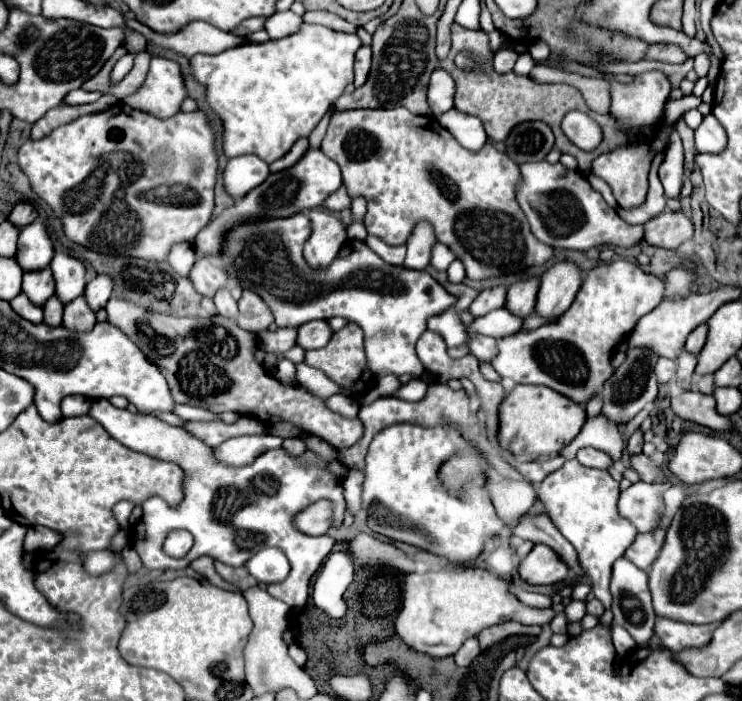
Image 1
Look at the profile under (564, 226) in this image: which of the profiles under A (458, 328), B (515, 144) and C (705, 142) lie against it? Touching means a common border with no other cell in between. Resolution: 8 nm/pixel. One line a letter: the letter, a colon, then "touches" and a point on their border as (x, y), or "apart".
A: apart
B: touches (531, 162)
C: apart

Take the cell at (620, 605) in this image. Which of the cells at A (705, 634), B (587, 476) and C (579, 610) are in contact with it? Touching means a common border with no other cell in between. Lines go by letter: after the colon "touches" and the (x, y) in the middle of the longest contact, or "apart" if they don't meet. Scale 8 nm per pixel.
A: touches (653, 626)
B: touches (610, 581)
C: apart

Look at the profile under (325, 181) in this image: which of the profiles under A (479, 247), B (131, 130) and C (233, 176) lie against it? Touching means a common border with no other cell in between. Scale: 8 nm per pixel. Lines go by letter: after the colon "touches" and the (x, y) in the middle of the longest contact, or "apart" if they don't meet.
A: touches (334, 162)
B: touches (202, 228)
C: touches (253, 188)

